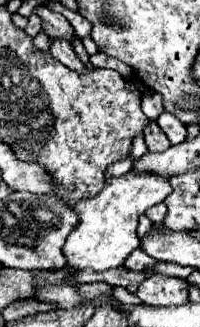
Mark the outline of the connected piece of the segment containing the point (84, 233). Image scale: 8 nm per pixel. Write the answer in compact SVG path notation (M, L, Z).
M130 170L124 176L114 176L112 180L108 180L104 184L104 188L96 196L80 200L74 206L74 210L80 214L80 224L70 234L70 240L66 240L66 248L64 248L64 254L66 254L66 260L68 260L68 268L74 268L74 270L84 270L84 268L110 270L110 268L122 266L122 260L126 260L126 256L132 250L138 248L138 236L136 236L138 218L150 206L156 206L158 202L162 202L170 192L172 192L172 186L170 186L170 182L168 182L166 176L158 176L158 174L150 174L150 172L136 174L134 170Z

